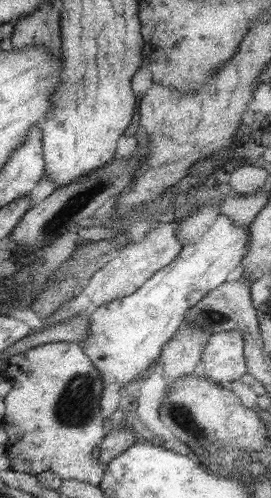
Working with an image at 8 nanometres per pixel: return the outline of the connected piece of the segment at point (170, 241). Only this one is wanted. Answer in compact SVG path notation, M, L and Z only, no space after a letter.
M177 221L161 223L157 229L155 228L155 231L149 229L143 239L135 239L135 241L131 239L123 245L118 250L118 256L111 259L98 272L92 273L85 290L69 301L71 317L89 314L107 302L136 293L137 289L140 289L151 277L154 277L160 269L175 261L179 252L184 248L175 233L177 233Z

